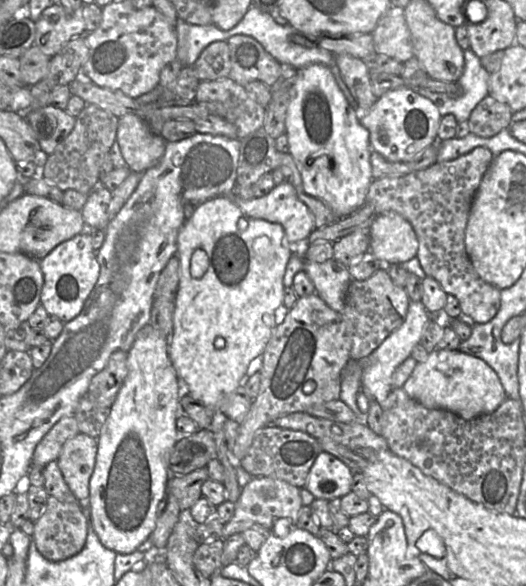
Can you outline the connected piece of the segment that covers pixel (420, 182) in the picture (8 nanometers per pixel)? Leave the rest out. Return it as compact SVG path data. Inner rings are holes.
M476 147L454 160L436 162L425 169L401 177L373 180L365 199L365 204L374 207L376 215L393 211L412 225L419 243L416 258L426 276L435 279L447 294L456 297L462 313L473 319L476 324L487 323L493 319L501 304L501 290L480 278L465 248L465 230L472 201L493 159L494 155L488 148Z

